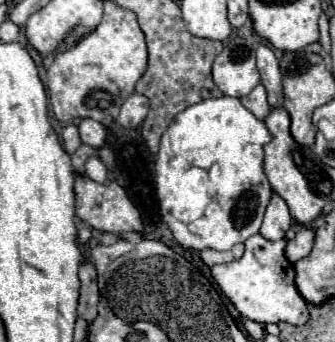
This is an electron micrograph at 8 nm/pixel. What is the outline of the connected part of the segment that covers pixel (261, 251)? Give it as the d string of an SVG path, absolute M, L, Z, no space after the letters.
M257 233L245 241L245 255L239 261L211 267L213 279L243 317L263 325L281 321L291 325L305 325L309 321L307 301L295 287L295 269L293 263L285 257L285 245L285 239L267 241Z

